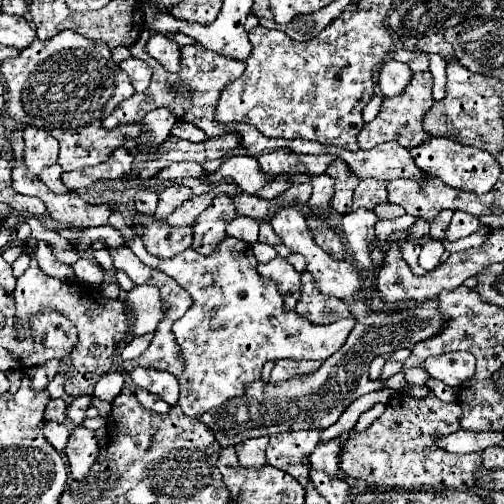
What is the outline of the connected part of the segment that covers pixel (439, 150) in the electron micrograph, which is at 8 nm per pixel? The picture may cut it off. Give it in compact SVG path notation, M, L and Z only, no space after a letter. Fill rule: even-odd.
M431 138L431 140L423 142L421 146L411 148L411 154L413 154L413 160L417 162L417 168L439 176L445 184L449 184L453 188L471 190L477 194L489 192L501 174L501 166L497 166L497 160L489 152L477 150L473 146L463 146L449 138Z

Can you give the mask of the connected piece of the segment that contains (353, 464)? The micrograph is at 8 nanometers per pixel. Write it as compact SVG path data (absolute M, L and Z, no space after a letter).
M397 390L391 398L393 402L387 404L387 410L379 420L373 422L365 432L359 432L349 438L347 446L341 452L341 470L355 480L363 480L367 484L381 484L389 486L393 490L403 490L403 492L443 492L443 490L483 490L477 482L477 472L481 470L481 454L451 454L447 450L439 450L437 440L445 434L457 432L459 418L461 418L461 406L457 402L447 404L439 400L433 392L429 392L425 398L413 398L405 390Z

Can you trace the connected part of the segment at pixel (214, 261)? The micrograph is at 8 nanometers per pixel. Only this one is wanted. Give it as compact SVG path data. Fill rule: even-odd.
M113 212L113 216L109 218L109 224L121 232L121 236L125 238L125 246L129 246L141 262L175 278L179 282L179 286L185 288L193 298L193 306L185 312L185 316L181 316L173 324L173 334L177 338L177 344L181 346L181 352L185 358L185 374L179 376L179 386L181 386L179 406L191 418L201 418L207 410L217 408L217 406L229 402L231 398L245 394L245 386L251 382L257 382L261 378L261 370L263 370L265 362L277 362L281 358L287 358L287 360L327 360L331 354L335 354L343 346L351 328L355 326L353 318L339 320L339 322L325 324L325 326L315 326L311 322L305 322L301 318L301 314L297 314L295 310L285 310L285 304L283 304L281 294L277 292L277 286L269 280L263 280L257 274L257 260L251 252L251 246L243 240L227 236L223 242L217 244L217 250L207 256L197 254L197 250L193 250L193 248L187 248L172 258L153 258L145 250L145 244L141 242L141 236L137 236L135 228L125 224L121 212Z

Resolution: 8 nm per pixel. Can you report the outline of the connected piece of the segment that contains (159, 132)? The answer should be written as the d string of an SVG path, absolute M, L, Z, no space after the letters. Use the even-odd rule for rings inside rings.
M157 108L157 110L149 112L141 120L141 126L145 128L145 142L137 150L149 152L149 150L157 148L171 134L171 128L175 122L177 122L177 118L167 108ZM147 128L151 128L151 130L147 130Z

